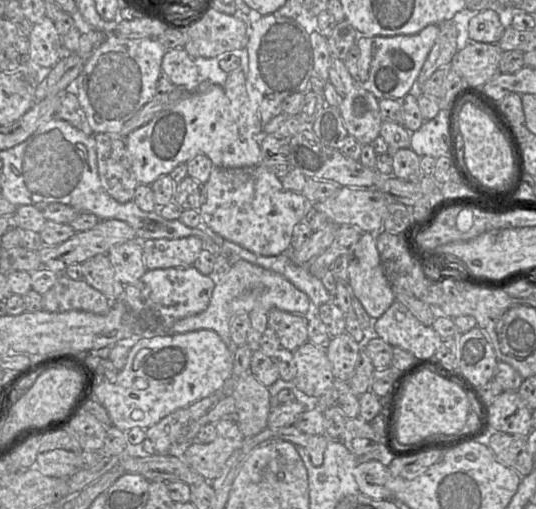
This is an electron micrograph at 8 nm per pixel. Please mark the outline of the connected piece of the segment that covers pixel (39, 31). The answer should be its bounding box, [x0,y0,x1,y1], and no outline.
[28,16,67,69]

